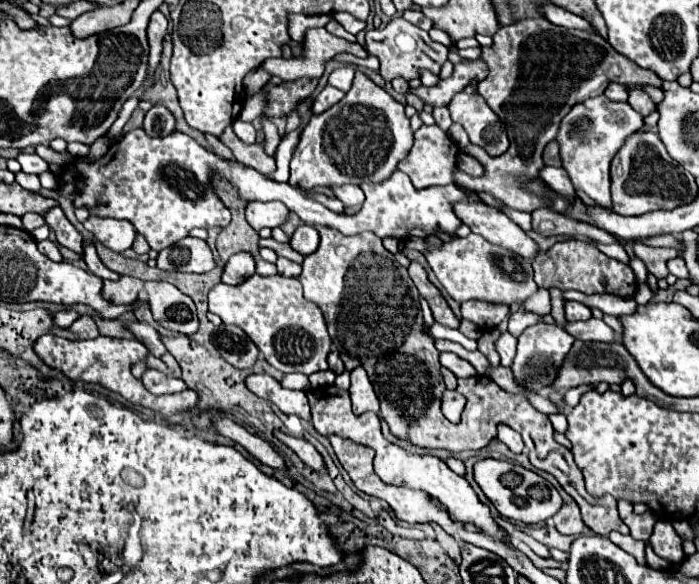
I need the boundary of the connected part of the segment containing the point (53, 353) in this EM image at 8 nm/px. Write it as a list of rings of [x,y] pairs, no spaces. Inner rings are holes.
[[[43,335],[39,337],[39,341],[35,341],[35,353],[51,367],[63,371],[69,379],[73,381],[89,381],[89,383],[99,383],[115,393],[121,393],[125,399],[129,399],[131,403],[143,405],[153,409],[155,413],[161,413],[165,417],[171,417],[175,413],[183,413],[191,407],[197,405],[197,393],[193,391],[183,391],[177,395],[167,395],[167,397],[157,397],[151,395],[141,379],[135,379],[131,375],[131,365],[137,361],[143,361],[147,355],[145,345],[141,345],[139,341],[131,341],[131,339],[111,339],[111,337],[97,337],[93,341],[67,341],[63,337],[55,337],[55,335]]]

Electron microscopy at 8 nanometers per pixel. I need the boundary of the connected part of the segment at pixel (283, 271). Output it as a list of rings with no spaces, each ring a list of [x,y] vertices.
[[[279,257],[279,261],[275,265],[277,265],[279,275],[283,275],[283,277],[299,277],[301,275],[301,265],[293,263],[293,261],[285,259],[285,257]]]

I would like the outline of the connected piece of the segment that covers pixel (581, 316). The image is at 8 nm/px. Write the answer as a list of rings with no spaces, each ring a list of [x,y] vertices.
[[[567,301],[565,303],[565,319],[567,321],[587,321],[587,319],[591,319],[591,311],[583,303]]]

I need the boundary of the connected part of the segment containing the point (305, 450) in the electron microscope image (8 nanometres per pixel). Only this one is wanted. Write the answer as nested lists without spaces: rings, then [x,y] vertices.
[[[273,431],[273,435],[275,435],[279,441],[283,441],[289,449],[293,449],[305,465],[309,465],[309,467],[315,469],[315,471],[325,471],[323,457],[319,455],[319,451],[317,451],[309,441],[299,439],[299,437],[293,437],[293,435],[287,435],[287,433],[283,433],[283,431]]]

